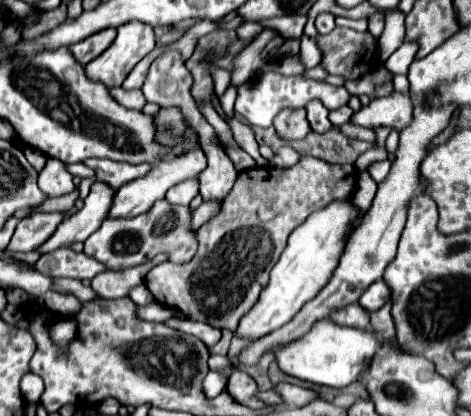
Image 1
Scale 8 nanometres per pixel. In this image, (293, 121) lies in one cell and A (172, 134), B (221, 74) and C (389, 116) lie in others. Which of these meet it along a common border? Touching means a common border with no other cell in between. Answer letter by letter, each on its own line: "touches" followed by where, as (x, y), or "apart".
A: apart
B: apart
C: apart

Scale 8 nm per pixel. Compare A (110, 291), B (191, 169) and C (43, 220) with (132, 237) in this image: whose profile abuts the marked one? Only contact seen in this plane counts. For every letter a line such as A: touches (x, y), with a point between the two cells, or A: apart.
A: touches (141, 264)
B: touches (138, 214)
C: apart

